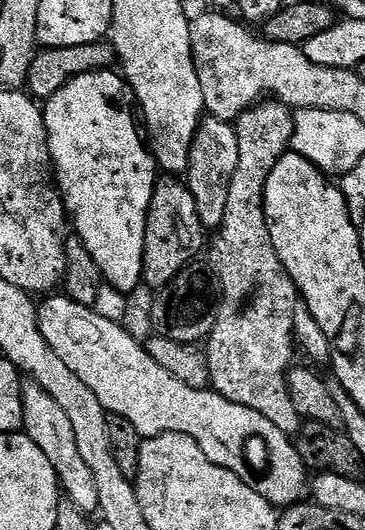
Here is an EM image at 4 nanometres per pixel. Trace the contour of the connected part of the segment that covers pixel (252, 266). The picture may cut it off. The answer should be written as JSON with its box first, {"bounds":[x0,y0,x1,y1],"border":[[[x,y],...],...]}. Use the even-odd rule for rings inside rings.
{"bounds":[206,99,302,435],"border":[[[265,99],[260,102],[259,105],[255,105],[254,108],[248,109],[240,117],[236,118],[234,122],[234,128],[238,135],[238,171],[234,171],[234,180],[230,183],[230,200],[226,203],[226,215],[222,219],[220,228],[215,230],[213,239],[210,241],[210,249],[212,245],[212,261],[214,266],[214,272],[217,277],[220,278],[222,286],[222,301],[223,308],[220,311],[220,317],[216,320],[216,325],[212,329],[212,334],[206,338],[206,352],[208,355],[208,362],[210,363],[210,375],[212,379],[211,388],[215,392],[224,394],[226,399],[230,399],[234,403],[238,403],[242,407],[250,407],[254,411],[258,411],[262,415],[266,415],[266,419],[270,419],[270,423],[274,423],[286,434],[296,435],[299,434],[302,426],[302,418],[299,411],[294,405],[294,399],[291,398],[291,393],[288,390],[288,375],[293,368],[294,362],[292,362],[292,352],[297,351],[298,345],[294,340],[294,334],[296,327],[294,325],[294,315],[296,314],[297,305],[301,304],[302,298],[296,288],[294,279],[290,279],[290,275],[282,267],[282,263],[278,259],[278,255],[274,251],[274,243],[270,239],[270,231],[268,230],[268,224],[266,223],[266,215],[264,214],[264,192],[266,191],[266,179],[270,179],[270,171],[274,171],[274,163],[278,163],[278,159],[282,159],[282,155],[289,152],[292,136],[296,130],[296,118],[293,110],[289,106],[284,105],[282,102],[275,99]],[[256,289],[256,298],[248,305],[248,310],[240,309],[240,304],[247,299]]]}

